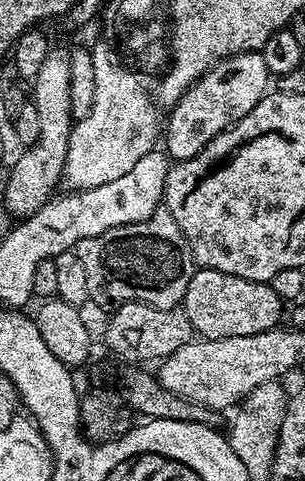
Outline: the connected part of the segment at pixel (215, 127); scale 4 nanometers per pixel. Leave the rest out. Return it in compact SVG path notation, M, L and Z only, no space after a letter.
M261 52L237 53L217 61L195 85L184 91L184 95L169 110L170 118L164 121L165 152L175 162L200 155L200 151L204 151L204 147L208 147L216 135L244 119L244 115L248 115L248 111L252 111L252 107L266 97L271 88L270 81L272 74Z

